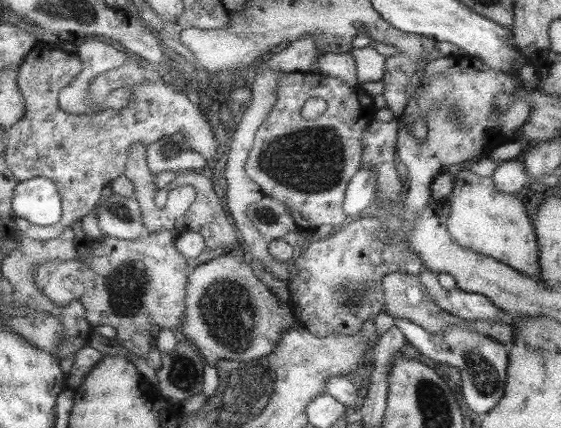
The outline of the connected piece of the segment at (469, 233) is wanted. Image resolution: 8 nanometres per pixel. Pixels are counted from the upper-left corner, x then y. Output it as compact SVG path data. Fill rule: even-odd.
M468 168L457 172L451 180L452 187L447 198L447 229L451 239L461 248L493 257L493 260L501 261L517 272L532 278L539 276L539 250L538 244L535 244L533 226L529 224L525 208L515 194L499 192L491 177L479 176Z

